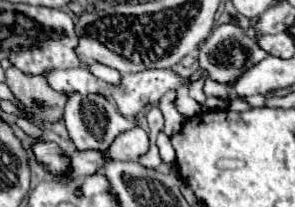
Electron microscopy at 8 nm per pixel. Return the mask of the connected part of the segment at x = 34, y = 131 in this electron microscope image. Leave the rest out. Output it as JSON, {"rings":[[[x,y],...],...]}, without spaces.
{"rings":[[[18,117],[16,123],[18,123],[30,137],[34,137],[34,139],[40,139],[40,137],[42,137],[42,129],[40,129],[38,125],[34,125],[32,121],[28,121],[26,117]]]}

